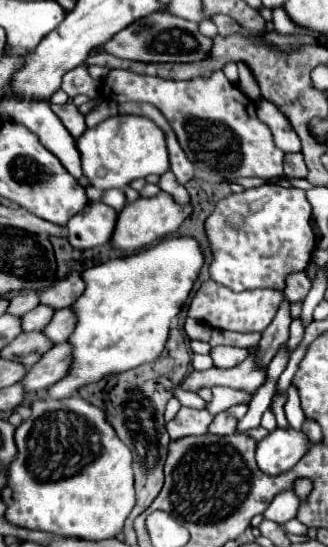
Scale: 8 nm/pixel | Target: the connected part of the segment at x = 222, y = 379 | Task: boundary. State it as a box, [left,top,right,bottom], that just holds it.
[182,356,266,394]

